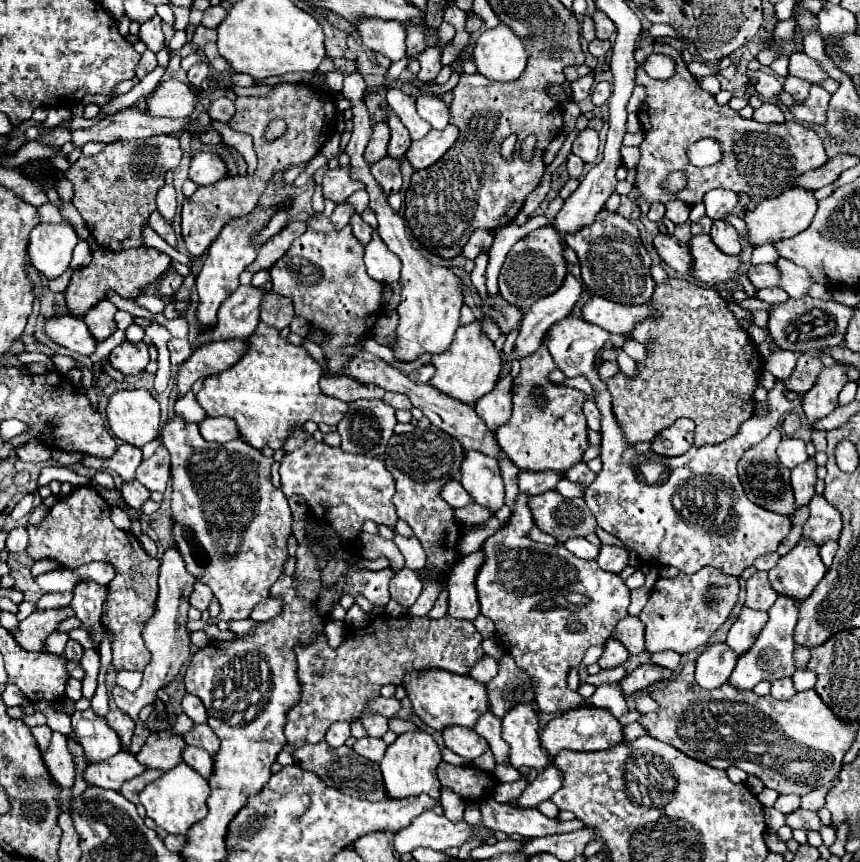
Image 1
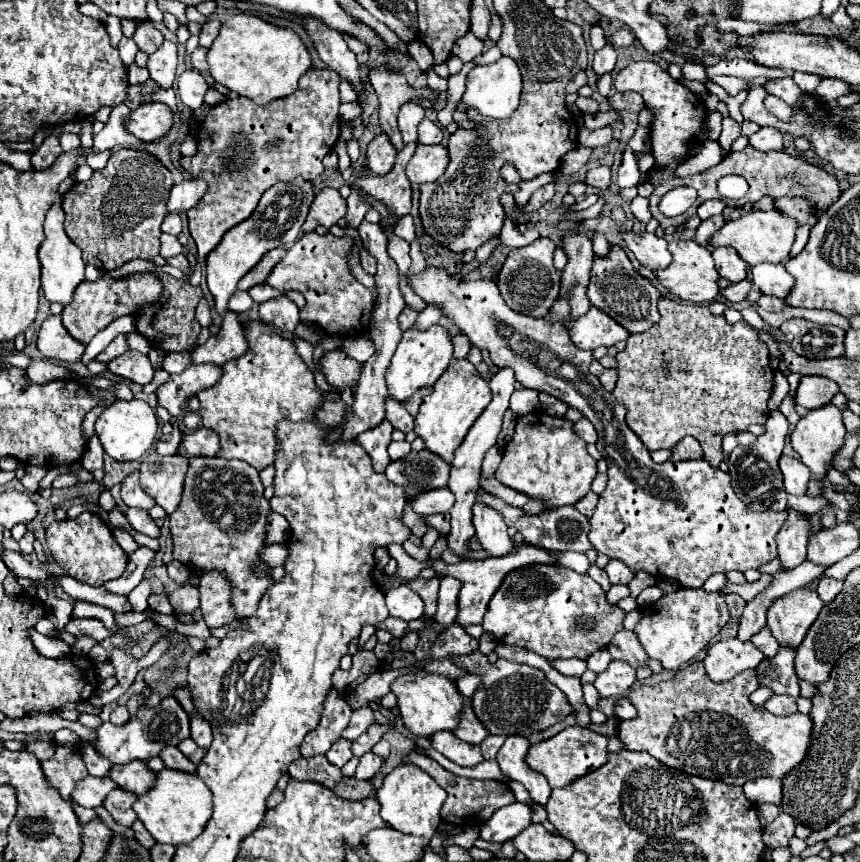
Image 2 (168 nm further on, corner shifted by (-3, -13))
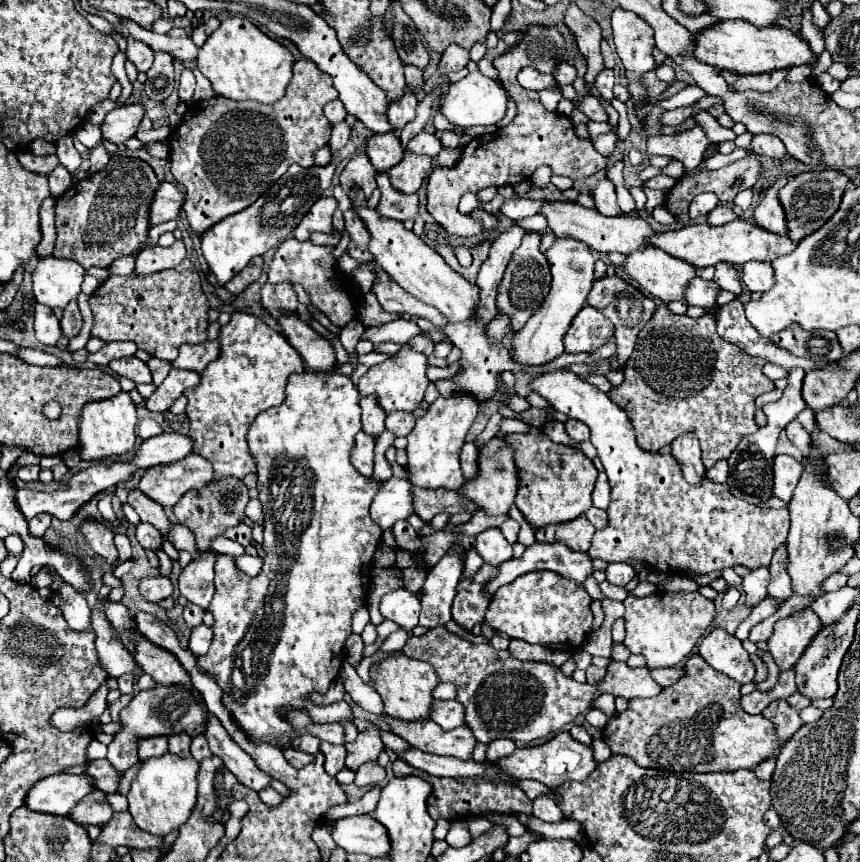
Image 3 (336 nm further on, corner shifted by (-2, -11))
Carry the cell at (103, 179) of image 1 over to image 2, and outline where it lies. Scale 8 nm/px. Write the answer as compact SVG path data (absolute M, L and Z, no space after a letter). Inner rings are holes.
M123 148L115 152L103 170L97 170L89 182L77 182L63 196L65 232L83 250L83 260L95 264L99 270L115 270L135 258L151 260L159 254L161 224L167 214L167 198L173 188L173 174L169 168L147 150Z

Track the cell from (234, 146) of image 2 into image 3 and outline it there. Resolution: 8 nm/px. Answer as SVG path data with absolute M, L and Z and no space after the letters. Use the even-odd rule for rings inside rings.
M302 58L292 68L286 94L274 104L236 102L220 96L194 102L168 140L170 172L184 188L186 202L182 208L192 230L202 234L218 220L244 210L292 164L314 166L312 152L330 140L332 124L324 116L324 104L334 98L332 78L312 60Z

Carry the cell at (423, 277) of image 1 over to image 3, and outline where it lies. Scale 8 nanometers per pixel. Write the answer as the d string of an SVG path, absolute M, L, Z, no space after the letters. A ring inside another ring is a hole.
M402 346L402 350L398 352L396 358L390 358L382 364L376 364L368 370L368 374L364 374L356 388L360 392L360 398L364 396L370 396L374 394L378 398L378 404L380 408L390 414L394 410L402 410L402 412L414 412L416 408L420 408L422 400L424 400L424 392L426 392L426 386L430 384L428 378L426 378L426 368L428 368L428 362L426 362L426 356L412 350L410 346Z

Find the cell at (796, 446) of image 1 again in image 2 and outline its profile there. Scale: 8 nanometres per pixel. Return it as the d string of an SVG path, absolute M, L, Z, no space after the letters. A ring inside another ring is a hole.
M781 456L779 468L783 472L785 490L789 494L795 494L795 496L805 494L807 484L809 484L809 478L811 478L809 468L799 458L791 458L791 456Z

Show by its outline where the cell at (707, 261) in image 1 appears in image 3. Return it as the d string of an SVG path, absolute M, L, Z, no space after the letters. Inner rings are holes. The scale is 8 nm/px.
M652 248L630 252L620 266L610 268L610 272L618 270L622 270L626 278L638 282L642 290L646 290L650 296L662 302L684 298L684 286L688 286L688 282L698 274L696 270L692 270L692 266L688 266L688 262L678 262L678 258L668 258L668 254L664 254L662 250L652 250Z

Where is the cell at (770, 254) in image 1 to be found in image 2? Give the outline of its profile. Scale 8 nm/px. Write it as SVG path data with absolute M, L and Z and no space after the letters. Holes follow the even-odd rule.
M811 215L808 224L804 226L802 225L797 229L796 240L791 248L789 254L790 257L795 257L803 250L808 241L810 229L815 225L816 222L817 220L814 215Z

